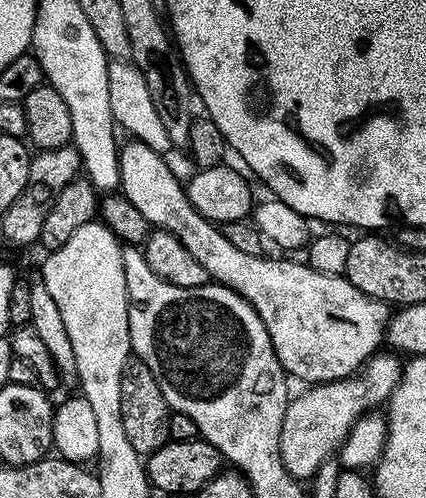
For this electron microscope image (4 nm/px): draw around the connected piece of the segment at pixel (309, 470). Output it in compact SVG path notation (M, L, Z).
M381 350L369 357L363 370L346 380L306 387L302 396L294 395L283 414L283 430L279 434L279 450L285 469L302 482L312 481L317 467L340 449L352 426L370 410L384 405L401 380L403 360L389 350Z

